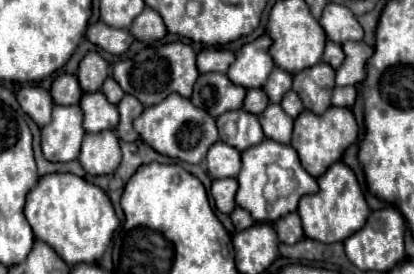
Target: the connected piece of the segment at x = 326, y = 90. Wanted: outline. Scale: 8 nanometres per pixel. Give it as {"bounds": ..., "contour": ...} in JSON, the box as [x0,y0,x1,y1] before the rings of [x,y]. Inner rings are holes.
{"bounds":[292,63,334,111],"contour":[[[328,63],[302,69],[293,76],[292,90],[298,91],[304,109],[326,111],[334,89],[334,69]]]}

